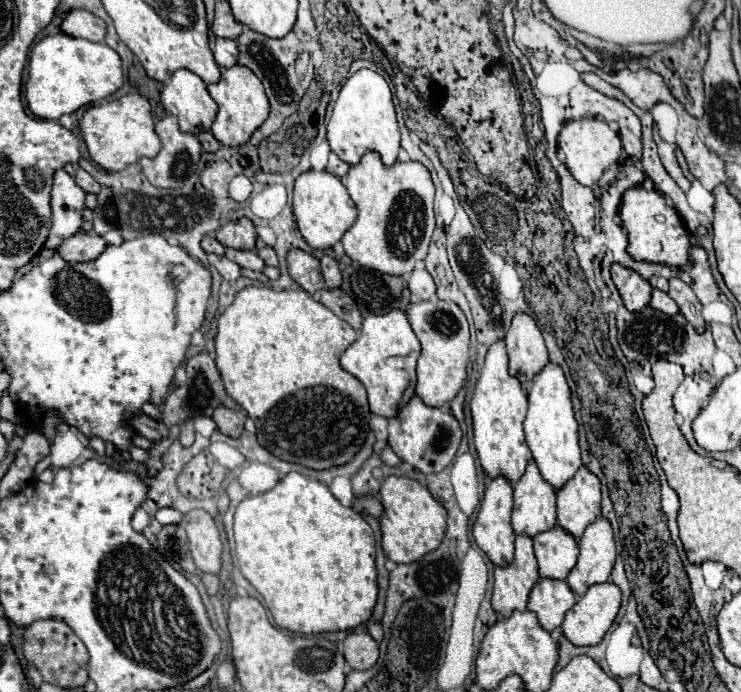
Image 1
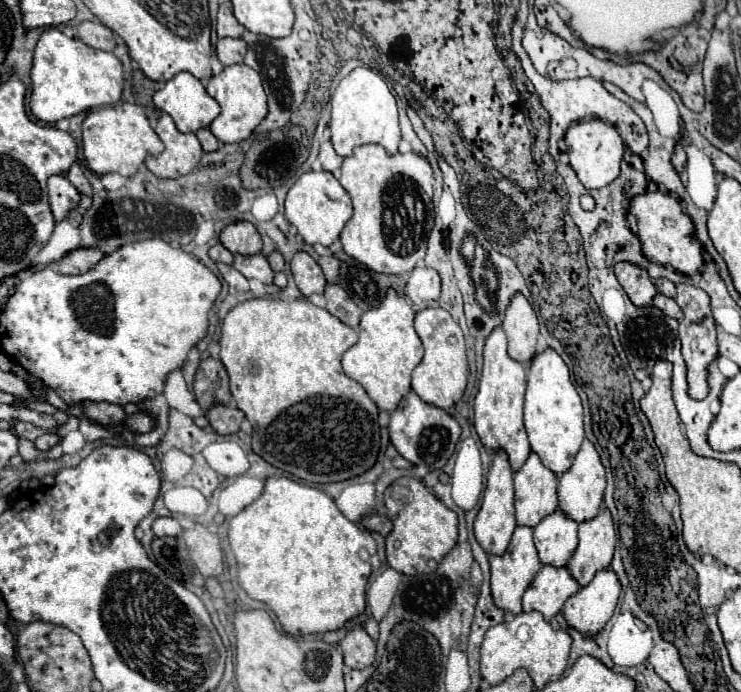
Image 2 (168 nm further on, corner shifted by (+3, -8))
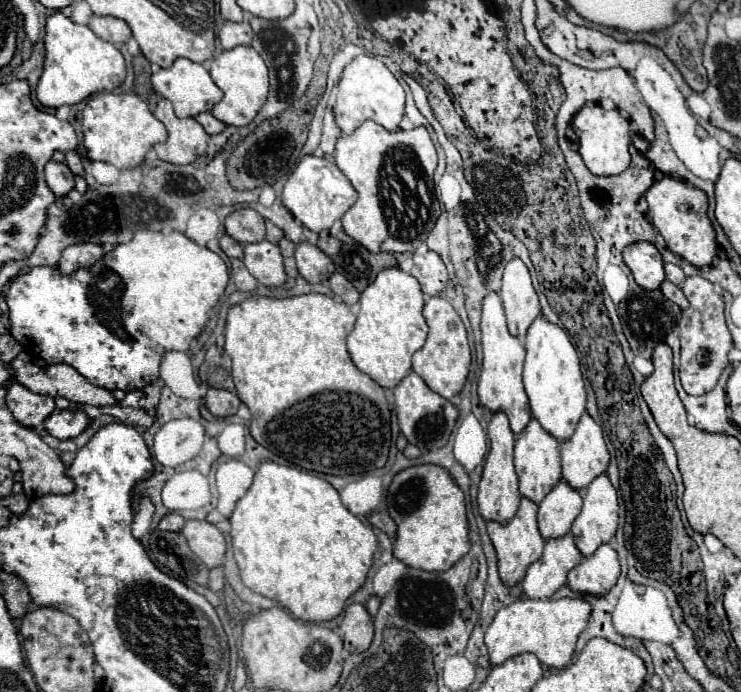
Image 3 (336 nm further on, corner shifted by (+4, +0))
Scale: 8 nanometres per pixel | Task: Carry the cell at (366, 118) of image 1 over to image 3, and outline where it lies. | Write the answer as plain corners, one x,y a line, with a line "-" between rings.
368,54
356,56
340,78
340,92
334,104
334,114
342,134
352,134
364,120
374,120
386,130
394,132
400,128
400,120
404,116
404,88
380,58

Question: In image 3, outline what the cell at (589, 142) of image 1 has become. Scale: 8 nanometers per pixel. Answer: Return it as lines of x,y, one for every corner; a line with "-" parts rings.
586,104
574,116
572,126
580,138
580,156
596,176
614,176
630,166
630,122
618,110
604,110
600,104

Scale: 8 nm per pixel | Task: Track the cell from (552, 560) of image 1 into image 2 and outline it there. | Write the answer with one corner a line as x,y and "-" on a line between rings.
555,510
533,528
533,540
541,564
561,568
573,556
573,548
577,548
577,524
561,510

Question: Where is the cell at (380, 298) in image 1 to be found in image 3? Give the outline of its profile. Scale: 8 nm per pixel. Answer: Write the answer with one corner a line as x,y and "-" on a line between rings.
358,242
342,244
340,254
334,256
336,270
344,274
360,292
372,284
376,274
384,268
396,266
396,258
390,252
368,252

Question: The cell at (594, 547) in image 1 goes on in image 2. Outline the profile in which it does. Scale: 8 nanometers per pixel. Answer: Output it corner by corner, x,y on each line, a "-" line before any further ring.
603,510
593,520
579,524
579,546
567,564
579,586
589,584
589,580
593,580
601,568
611,566
615,540
609,510

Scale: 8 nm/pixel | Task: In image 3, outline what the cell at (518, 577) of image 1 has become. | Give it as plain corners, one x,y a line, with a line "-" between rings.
522,498
520,508
518,508
518,512
516,512
516,516
514,516
512,520
508,520
506,524
500,524
500,522
494,522
494,520
488,522
490,540
492,540
492,544
494,544
496,552
498,552
500,578
502,578
502,582
504,582
506,586
518,584
518,582
524,578
526,568
542,556
544,538
542,538
540,532
538,532
536,512
538,512
538,504
532,502
532,500
528,500
528,498

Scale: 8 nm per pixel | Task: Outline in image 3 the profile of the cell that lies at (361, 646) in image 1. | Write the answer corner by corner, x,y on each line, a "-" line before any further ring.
350,604
344,612
344,620
340,624
344,648
348,652
366,652
374,638
372,616
364,604

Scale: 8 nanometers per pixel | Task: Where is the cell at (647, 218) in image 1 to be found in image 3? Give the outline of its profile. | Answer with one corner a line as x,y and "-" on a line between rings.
664,176
646,192
646,200
648,200
648,216
654,228
662,234
662,238
666,240
666,246
674,254
682,256
684,260
688,260
698,268
708,266
714,260
718,252
718,242
716,242
714,226
706,214
708,212
706,192
690,186
684,180

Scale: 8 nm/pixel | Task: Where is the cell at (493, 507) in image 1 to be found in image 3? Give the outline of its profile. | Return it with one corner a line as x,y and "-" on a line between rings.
494,412
492,420
488,422
488,436
490,436
490,452
484,464
484,472
478,484
478,508
484,520
508,522
520,504
520,490
518,490
518,476
514,470
514,442
516,436
508,424
504,412

